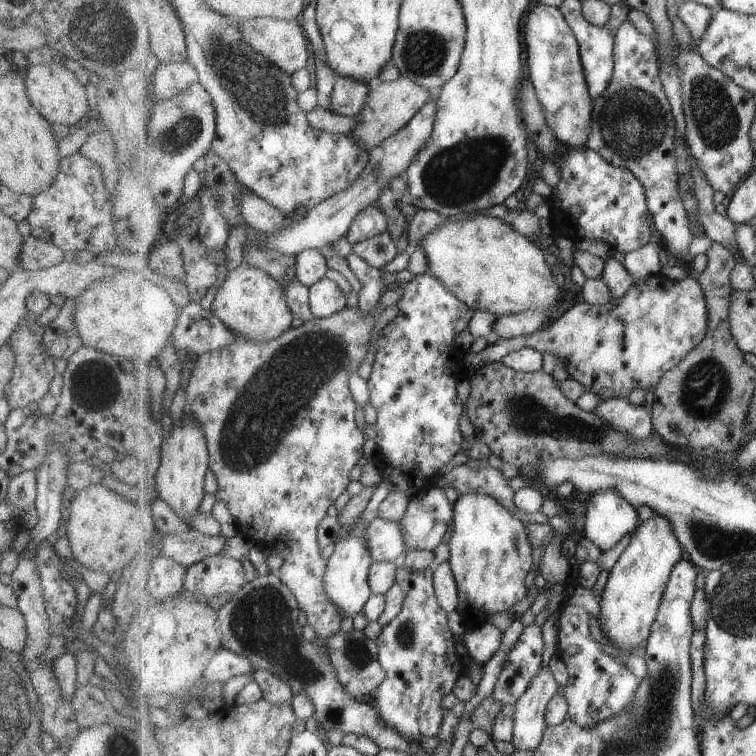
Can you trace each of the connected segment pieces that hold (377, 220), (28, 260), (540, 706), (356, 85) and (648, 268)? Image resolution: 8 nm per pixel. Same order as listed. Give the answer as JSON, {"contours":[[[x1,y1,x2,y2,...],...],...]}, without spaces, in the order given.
{"contours":[[[369,206,355,220,348,233,349,241,355,246,359,242,385,233,390,226,386,213,380,208]],[[27,236,22,241,19,254,19,268,39,271,62,262,63,253,59,248,42,239]],[[543,669,542,672,533,680,528,692,514,705,514,738,512,744,521,751,537,751,545,737,548,728,546,711,549,702,558,694,559,682,553,678,551,670]],[[343,77,337,80,333,90,332,104,333,114,359,117,365,109,371,88,369,84,351,77]],[[655,237,645,247,625,254,622,264,637,282,641,282,661,273,665,265,664,254,664,246]]]}

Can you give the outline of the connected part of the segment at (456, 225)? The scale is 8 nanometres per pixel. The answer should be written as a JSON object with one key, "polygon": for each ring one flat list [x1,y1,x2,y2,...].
{"polygon":[[474,214,471,218,451,220,425,235,417,244,423,247,428,267,454,296,475,311,488,311,499,316,521,313,538,307,550,310,561,302,560,277,553,276,543,250,530,237,519,234,509,222,487,214]]}

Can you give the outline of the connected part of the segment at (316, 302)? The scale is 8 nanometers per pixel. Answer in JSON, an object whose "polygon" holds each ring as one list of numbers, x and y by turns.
{"polygon":[[324,277,310,287,310,302,315,317,338,314,348,306,348,298,341,286,331,278]]}

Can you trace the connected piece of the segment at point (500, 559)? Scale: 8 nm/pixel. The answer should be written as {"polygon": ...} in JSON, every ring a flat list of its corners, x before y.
{"polygon":[[470,491,458,494,454,502,454,518,451,533,447,539,450,547,450,564,458,583,460,602,457,612,468,628,473,628,489,620,490,614,507,612,510,606,519,602,528,589,526,580,533,569,533,549,529,541,528,530,525,523,517,520,496,497,488,493]]}

